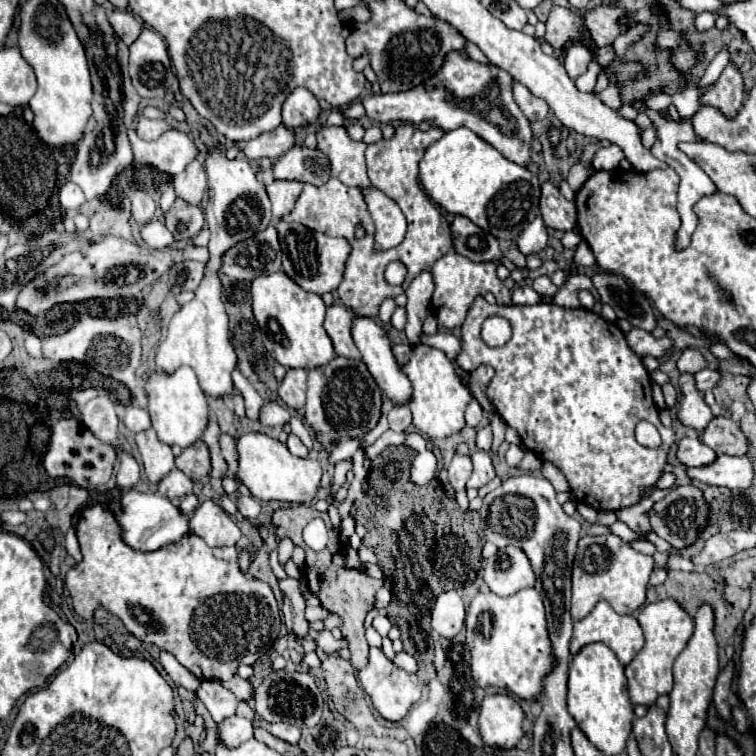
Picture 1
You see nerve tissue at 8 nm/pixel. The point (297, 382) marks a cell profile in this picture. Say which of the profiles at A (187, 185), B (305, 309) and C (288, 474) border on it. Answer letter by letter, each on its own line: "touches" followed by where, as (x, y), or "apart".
A: apart
B: touches (298, 367)
C: apart

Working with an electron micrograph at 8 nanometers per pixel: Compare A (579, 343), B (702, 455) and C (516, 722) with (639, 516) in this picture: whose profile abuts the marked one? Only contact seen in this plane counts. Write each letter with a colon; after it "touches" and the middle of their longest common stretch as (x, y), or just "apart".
A: touches (630, 506)
B: apart
C: apart

